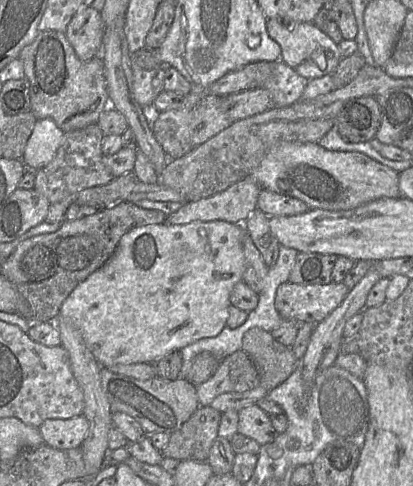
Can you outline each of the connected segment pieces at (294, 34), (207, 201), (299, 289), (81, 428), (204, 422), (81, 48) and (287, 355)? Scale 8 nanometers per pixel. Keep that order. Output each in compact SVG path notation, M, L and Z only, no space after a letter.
M269 18L266 27L269 36L281 47L281 61L309 80L333 74L344 58L340 53L338 44L313 22L283 21Z
M249 175L226 190L193 202L186 202L164 223L184 225L195 221L226 221L242 224L257 209L259 194L263 188Z
M286 282L277 288L275 307L284 320L318 324L340 305L348 292L343 282L325 285Z
M82 414L68 419L47 419L38 429L45 444L67 450L81 446L89 430L89 422Z
M199 406L182 427L170 435L169 442L162 450L163 457L181 460L207 461L213 442L218 437L222 413L208 406Z
M92 6L81 9L72 17L66 36L80 60L89 61L101 54L104 29L101 12Z
M251 328L243 337L242 350L251 358L259 376L259 385L268 391L283 383L299 366L301 359L293 353L291 347L276 341L271 332L261 328Z

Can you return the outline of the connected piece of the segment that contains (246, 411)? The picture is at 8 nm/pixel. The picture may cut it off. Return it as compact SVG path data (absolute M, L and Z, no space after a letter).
M257 404L249 405L238 411L238 433L265 445L273 442L278 435L270 415Z

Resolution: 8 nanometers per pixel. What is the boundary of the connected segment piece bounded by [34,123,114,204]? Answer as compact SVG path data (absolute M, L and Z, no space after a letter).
M98 123L65 133L53 160L35 172L34 189L52 204L85 189L110 183L114 176L103 163L103 137L104 134Z

